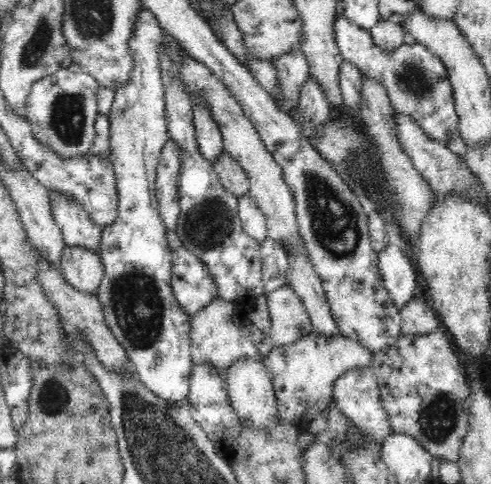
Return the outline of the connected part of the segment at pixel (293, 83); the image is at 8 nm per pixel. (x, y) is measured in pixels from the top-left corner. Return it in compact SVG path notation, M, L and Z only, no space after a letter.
M302 49L277 56L275 60L277 76L283 89L283 104L280 108L287 113L288 108L299 108L302 86L310 75L308 61Z

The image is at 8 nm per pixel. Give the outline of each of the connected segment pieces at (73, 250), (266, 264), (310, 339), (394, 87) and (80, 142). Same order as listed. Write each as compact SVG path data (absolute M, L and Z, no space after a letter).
M66 245L60 260L60 269L68 284L76 290L86 294L97 294L104 276L101 253L84 246Z
M267 237L260 245L262 257L262 278L265 293L268 294L281 286L288 284L288 253L278 241Z
M312 331L308 336L283 347L274 347L270 355L263 361L264 366L268 369L268 373L272 377L277 414L282 421L286 421L294 425L301 432L309 430L309 424L333 401L333 383L340 378L344 372L352 370L352 368L368 368L373 360L373 353L370 349L364 347L362 343L340 335L322 335L316 331Z
M346 15L335 19L333 28L343 59L358 67L364 76L378 80L387 89L391 106L396 112L410 116L435 142L447 145L452 136L460 137L454 90L445 64L438 56L423 44L412 40L406 41L394 52L384 52L374 44L371 31L356 25Z
M72 61L70 66L42 77L28 95L25 115L30 123L34 139L46 146L62 159L87 156L95 142L96 118L99 116L97 93L98 82L84 67Z

